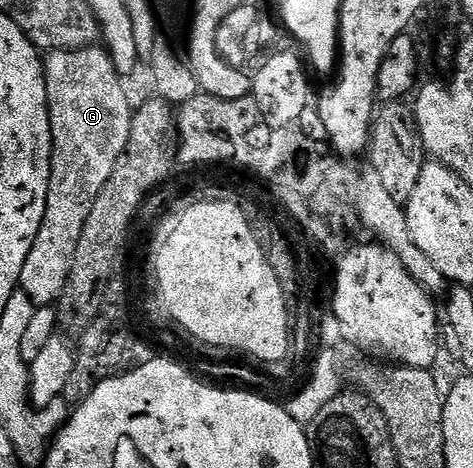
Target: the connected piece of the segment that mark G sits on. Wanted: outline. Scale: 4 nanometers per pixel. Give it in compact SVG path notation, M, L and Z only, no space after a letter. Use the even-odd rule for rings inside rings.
M102 47L64 48L52 51L46 57L45 71L47 105L51 119L49 194L45 202L45 218L41 222L41 230L37 230L33 250L29 250L29 258L25 266L21 266L19 279L19 288L36 306L54 305L65 290L69 270L73 270L73 254L77 254L77 242L81 242L81 234L93 210L93 202L97 202L97 194L101 194L105 182L109 182L109 174L113 174L113 166L117 166L117 158L121 158L129 142L133 111L128 99L125 98L120 75L115 70L114 62Z

